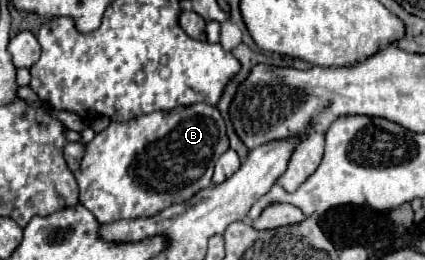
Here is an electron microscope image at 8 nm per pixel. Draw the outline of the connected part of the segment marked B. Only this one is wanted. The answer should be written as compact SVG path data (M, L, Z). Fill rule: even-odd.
M207 103L175 107L171 111L155 111L125 123L111 123L87 143L79 171L73 173L79 185L79 203L85 205L99 223L151 217L175 203L191 199L197 191L211 187L213 165L227 149L229 141L225 135L223 117L217 107Z

